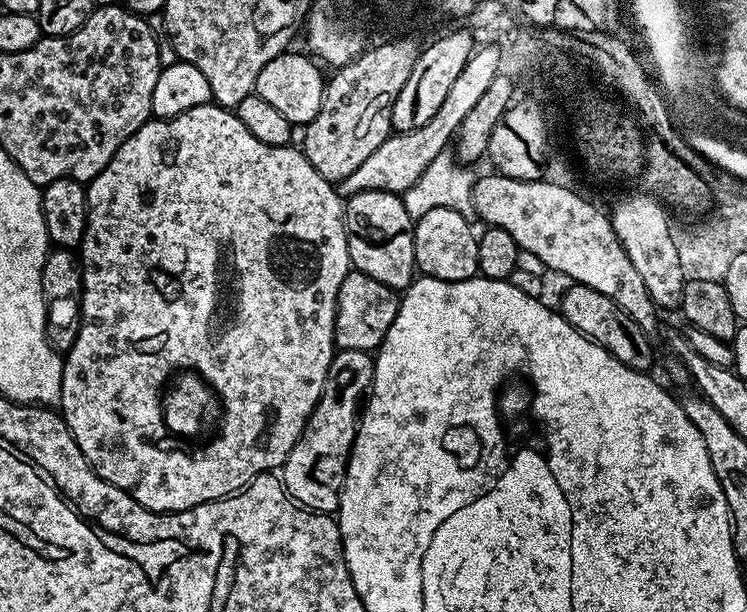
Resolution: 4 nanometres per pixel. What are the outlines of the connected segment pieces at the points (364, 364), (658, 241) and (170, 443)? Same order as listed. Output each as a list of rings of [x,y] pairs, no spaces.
[[[339,349],[330,362],[330,370],[326,374],[326,382],[298,442],[290,450],[282,469],[284,488],[296,503],[312,512],[332,514],[340,506],[340,490],[344,486],[344,470],[348,467],[348,456],[352,452],[352,443],[356,441],[358,427],[358,413],[362,408],[362,401],[371,389],[372,379],[376,373],[376,362],[372,352],[362,350]]]
[[[635,195],[628,196],[613,206],[612,212],[610,211],[612,229],[618,242],[622,242],[630,262],[634,262],[634,270],[638,270],[642,282],[646,282],[646,290],[657,309],[679,309],[685,281],[682,276],[681,263],[678,260],[677,247],[674,246],[671,238],[672,224],[668,220],[666,214],[668,212],[665,205],[655,197]]]
[[[176,364],[176,368],[164,372],[164,380],[160,380],[160,388],[156,388],[156,408],[160,408],[160,436],[156,436],[152,444],[156,444],[164,456],[168,456],[168,452],[196,456],[196,452],[204,452],[204,448],[212,448],[212,444],[220,444],[220,440],[228,436],[228,400],[224,400],[224,392],[220,392],[196,364]]]

